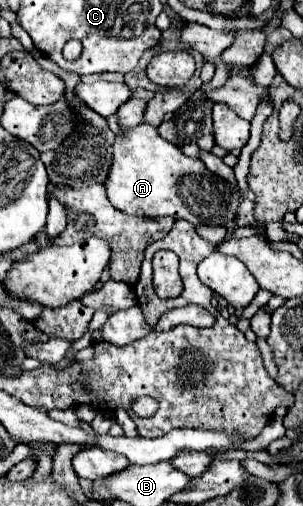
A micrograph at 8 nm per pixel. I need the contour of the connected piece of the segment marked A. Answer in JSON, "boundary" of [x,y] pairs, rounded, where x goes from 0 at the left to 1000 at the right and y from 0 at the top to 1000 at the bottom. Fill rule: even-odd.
{"boundary":[[[459,245],[406,257],[406,269],[373,285],[373,324],[347,360],[366,403],[439,427],[571,427],[630,439],[637,447],[769,447],[802,391],[789,372],[769,372],[736,352],[677,332],[657,312],[611,308],[578,285],[538,277],[518,253]]]}

